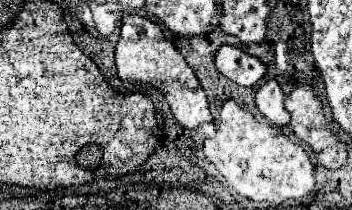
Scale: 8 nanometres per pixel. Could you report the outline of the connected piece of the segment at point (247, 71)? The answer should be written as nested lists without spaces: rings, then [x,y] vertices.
[[[221,45],[217,49],[215,67],[221,75],[229,77],[241,87],[253,87],[265,75],[265,65],[257,57],[251,57],[231,45]]]

